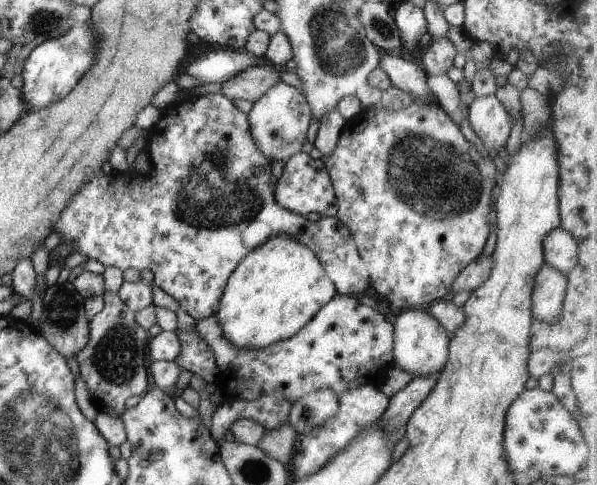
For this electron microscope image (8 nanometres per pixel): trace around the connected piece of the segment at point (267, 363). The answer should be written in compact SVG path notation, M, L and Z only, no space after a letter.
M334 295L292 337L276 341L264 349L236 349L228 345L228 341L221 337L214 314L198 321L195 330L214 353L214 362L220 371L219 381L227 401L251 401L260 395L274 395L284 397L292 404L316 389L332 389L336 396L358 385L380 389L387 372L394 365L392 318L362 305L356 296Z

